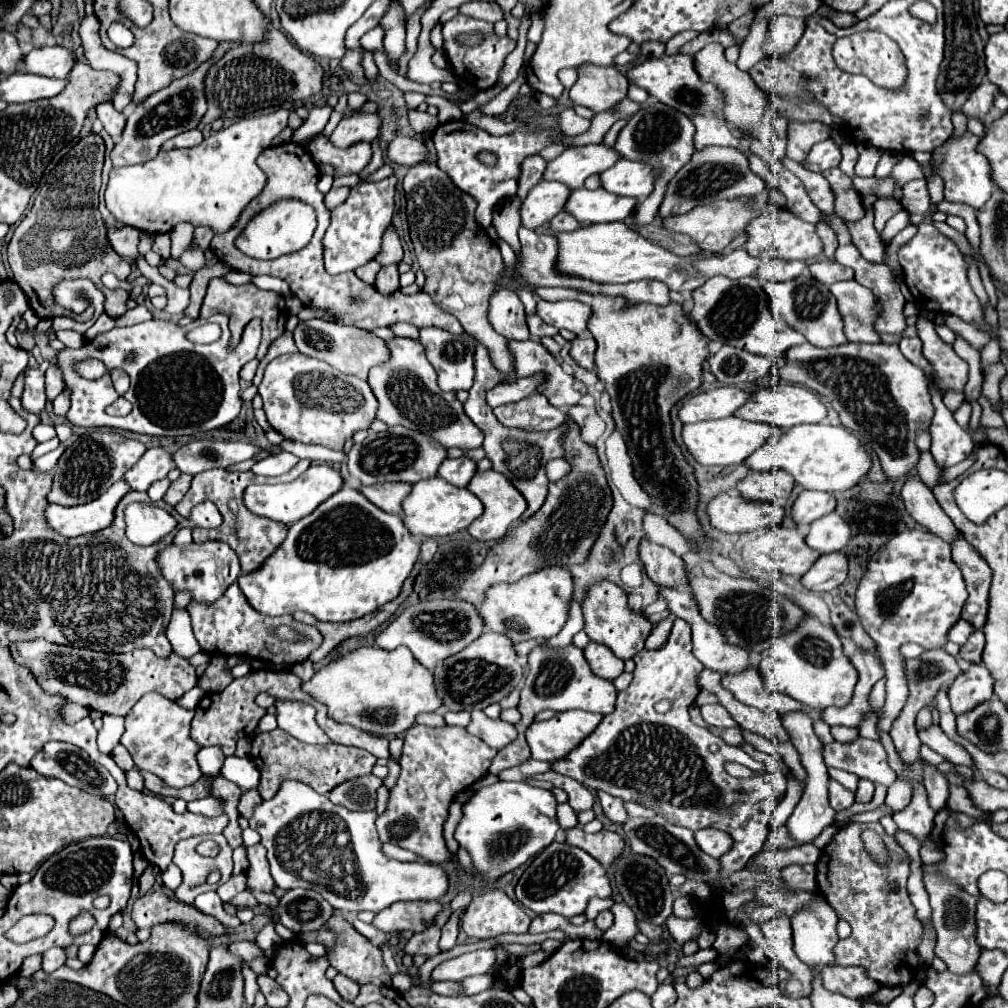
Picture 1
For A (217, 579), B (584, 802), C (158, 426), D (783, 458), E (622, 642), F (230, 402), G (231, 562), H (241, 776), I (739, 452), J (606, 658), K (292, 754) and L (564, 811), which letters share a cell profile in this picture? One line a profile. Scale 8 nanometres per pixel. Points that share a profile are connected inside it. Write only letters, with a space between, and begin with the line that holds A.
A G
B
C F
D
E
H
I
J
K
L

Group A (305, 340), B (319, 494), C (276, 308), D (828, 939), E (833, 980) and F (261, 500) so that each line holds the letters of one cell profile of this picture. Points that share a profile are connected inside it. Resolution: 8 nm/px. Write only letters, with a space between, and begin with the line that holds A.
A
B F
C
D
E

